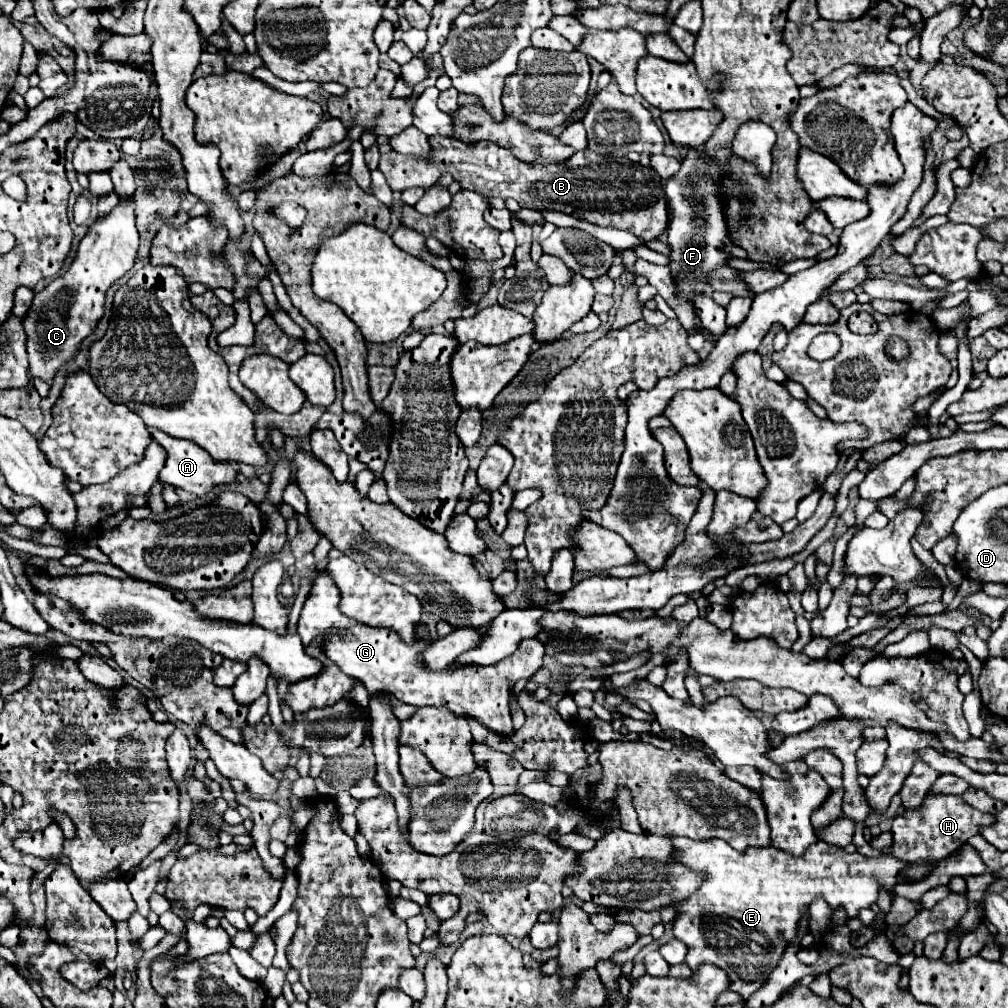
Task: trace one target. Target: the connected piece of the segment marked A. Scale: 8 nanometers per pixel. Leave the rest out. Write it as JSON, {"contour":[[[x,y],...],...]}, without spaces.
{"contour":[[[151,430],[151,436],[167,450],[167,462],[165,462],[165,468],[161,470],[161,474],[159,474],[161,482],[173,484],[175,488],[181,488],[181,490],[185,490],[185,492],[189,492],[197,498],[207,496],[209,490],[213,490],[215,486],[237,482],[237,470],[233,468],[233,464],[217,462],[217,460],[209,458],[209,454],[205,454],[205,450],[201,450],[195,442],[169,438],[169,434],[165,434],[161,430]]]}

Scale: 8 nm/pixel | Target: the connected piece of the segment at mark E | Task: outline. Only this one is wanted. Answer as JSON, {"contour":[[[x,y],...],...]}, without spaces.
{"contour":[[[669,836],[669,840],[673,842],[673,862],[705,874],[705,882],[695,894],[673,904],[677,908],[673,936],[687,944],[685,962],[691,970],[705,962],[723,968],[731,978],[729,990],[739,992],[745,1000],[767,980],[785,944],[795,938],[797,922],[807,914],[815,896],[823,894],[831,910],[843,906],[847,918],[855,918],[859,908],[869,908],[877,902],[879,886],[891,890],[897,884],[899,870],[907,868],[905,862],[891,854],[881,858],[867,858],[859,852],[847,854],[821,840],[799,858],[773,846],[739,852],[717,838],[689,840],[685,836]]]}

